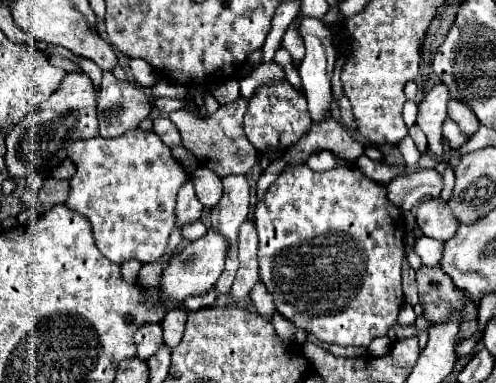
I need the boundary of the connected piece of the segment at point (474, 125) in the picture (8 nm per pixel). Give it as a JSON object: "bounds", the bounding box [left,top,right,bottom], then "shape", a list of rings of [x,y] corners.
{"bounds":[448,99,480,135],"shape":[[[450,99],[450,101],[448,101],[448,115],[458,123],[458,127],[460,127],[466,135],[474,135],[476,129],[480,127],[474,111],[472,111],[468,105],[464,105],[462,101],[458,101],[458,99]]]}

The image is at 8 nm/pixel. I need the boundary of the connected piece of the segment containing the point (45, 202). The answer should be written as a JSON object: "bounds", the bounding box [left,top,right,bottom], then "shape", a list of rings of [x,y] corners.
{"bounds":[38,177,70,211],"shape":[[[52,177],[44,179],[44,185],[42,185],[40,193],[38,193],[38,199],[42,203],[42,211],[46,211],[46,209],[50,209],[50,207],[54,207],[58,203],[64,203],[68,193],[70,193],[68,181],[52,179]]]}

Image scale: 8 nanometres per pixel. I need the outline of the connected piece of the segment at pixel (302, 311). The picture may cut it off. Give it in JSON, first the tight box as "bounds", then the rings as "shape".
{"bounds":[254,163,406,347],"shape":[[[348,163],[348,165],[340,165],[328,171],[312,171],[306,165],[290,165],[286,167],[278,179],[270,185],[266,197],[262,201],[258,201],[256,209],[254,209],[254,223],[258,229],[258,237],[260,237],[260,249],[258,249],[258,261],[260,261],[260,279],[266,285],[266,289],[272,293],[274,297],[274,305],[276,309],[296,327],[304,329],[306,333],[326,341],[326,343],[340,343],[340,345],[358,345],[358,347],[368,347],[372,343],[372,339],[376,337],[384,337],[390,329],[390,325],[396,321],[402,305],[404,305],[404,295],[402,295],[402,263],[404,263],[404,237],[406,237],[406,227],[402,227],[402,211],[390,203],[390,199],[386,197],[388,191],[384,185],[374,183],[372,179],[368,179],[358,165]]]}

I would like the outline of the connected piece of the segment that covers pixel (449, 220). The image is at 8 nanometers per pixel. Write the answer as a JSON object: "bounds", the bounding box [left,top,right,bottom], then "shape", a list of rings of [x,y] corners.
{"bounds":[416,199,460,241],"shape":[[[424,199],[416,209],[416,223],[426,237],[448,241],[456,235],[460,221],[448,211],[448,203],[442,199]]]}

